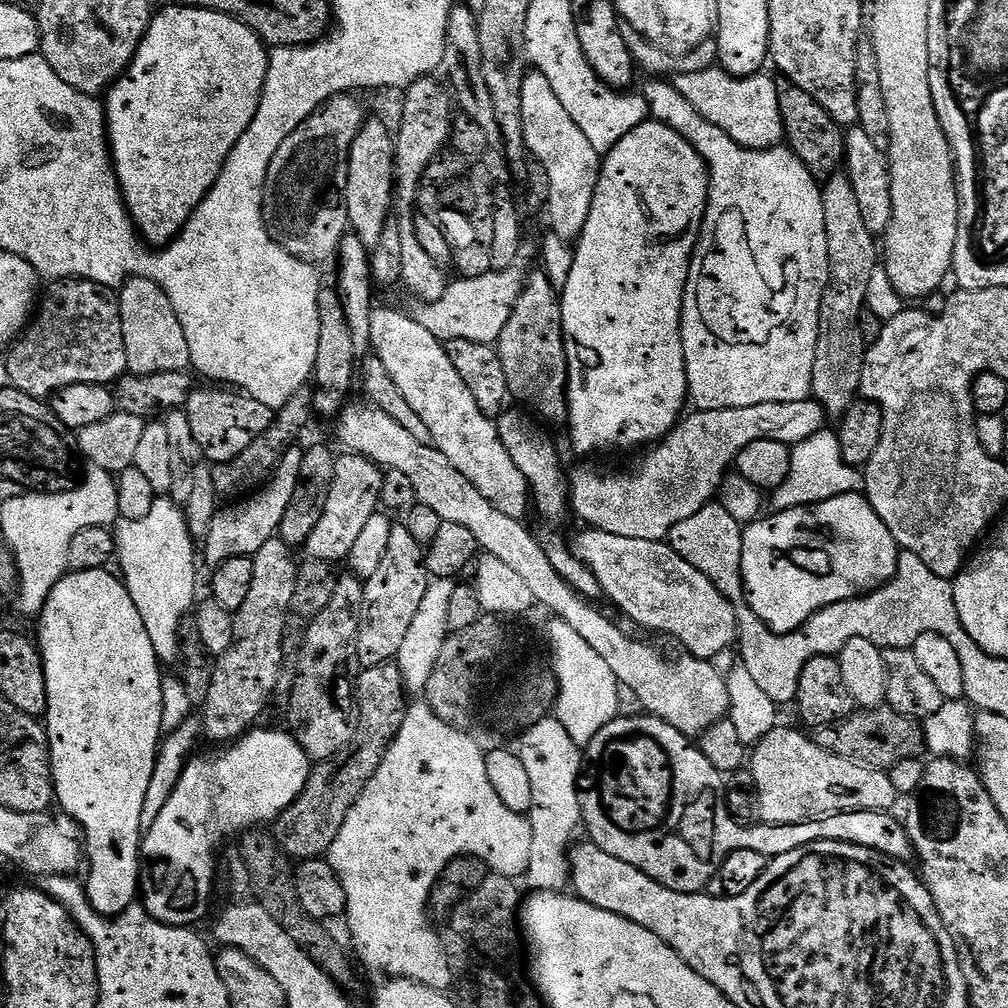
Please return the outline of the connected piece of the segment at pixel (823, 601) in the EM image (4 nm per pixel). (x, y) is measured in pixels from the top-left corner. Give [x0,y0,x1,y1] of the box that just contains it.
[738,492,898,633]

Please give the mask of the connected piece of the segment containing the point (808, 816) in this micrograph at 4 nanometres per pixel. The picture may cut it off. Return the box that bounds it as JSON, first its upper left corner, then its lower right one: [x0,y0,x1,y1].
[750,726,898,824]

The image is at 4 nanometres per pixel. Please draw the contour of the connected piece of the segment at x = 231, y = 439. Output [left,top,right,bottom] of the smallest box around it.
[186,386,274,465]

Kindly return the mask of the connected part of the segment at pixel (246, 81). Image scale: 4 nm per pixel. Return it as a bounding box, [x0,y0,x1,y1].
[103,8,270,246]

